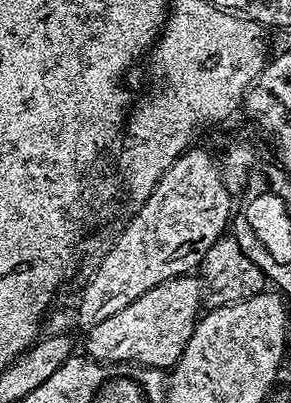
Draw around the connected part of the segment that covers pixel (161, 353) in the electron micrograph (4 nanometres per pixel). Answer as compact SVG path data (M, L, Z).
M193 274L177 276L174 280L159 282L147 294L135 298L131 306L123 306L119 314L112 318L107 318L99 322L99 326L88 329L85 340L84 351L90 360L100 360L103 364L120 364L128 362L131 364L142 364L148 368L159 368L169 370L177 363L177 359L183 354L184 347L187 346L188 339L191 338L193 328L199 319L197 307L203 304L203 288L199 283L198 277Z

